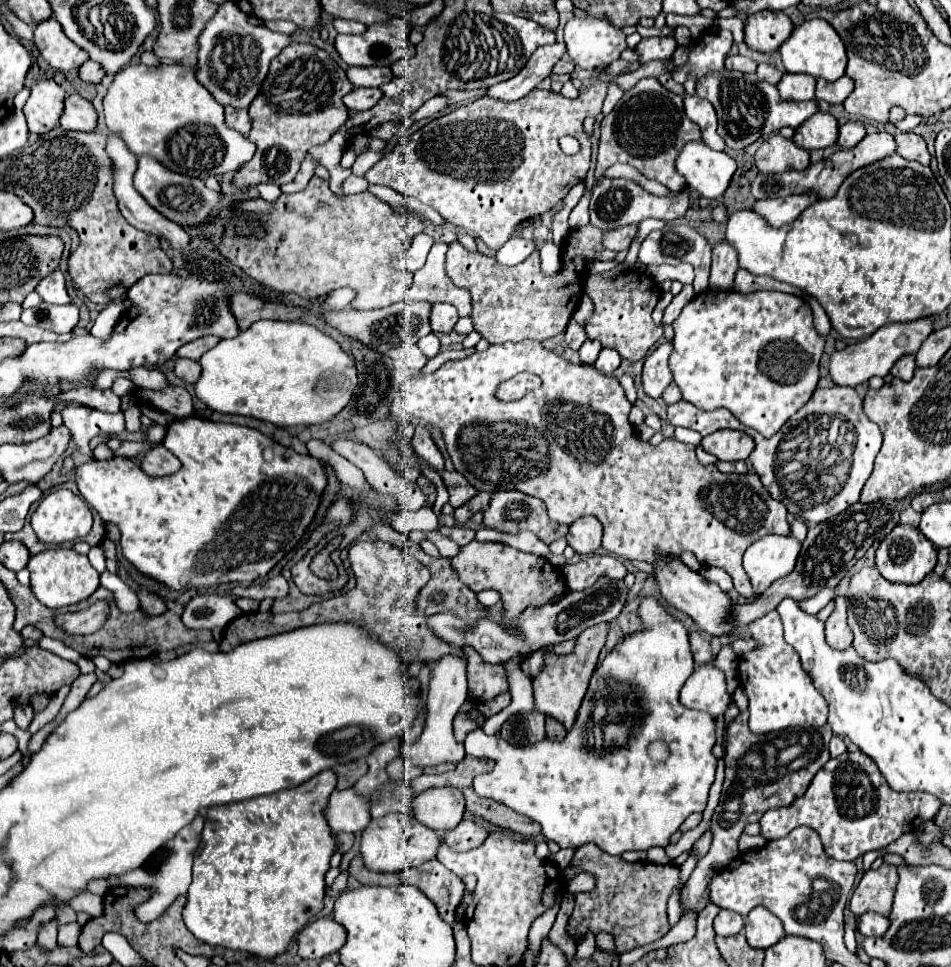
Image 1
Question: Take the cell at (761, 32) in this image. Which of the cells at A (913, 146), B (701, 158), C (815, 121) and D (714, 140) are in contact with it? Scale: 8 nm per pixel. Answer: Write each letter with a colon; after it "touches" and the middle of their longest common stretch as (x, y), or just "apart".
A: apart
B: apart
C: apart
D: apart

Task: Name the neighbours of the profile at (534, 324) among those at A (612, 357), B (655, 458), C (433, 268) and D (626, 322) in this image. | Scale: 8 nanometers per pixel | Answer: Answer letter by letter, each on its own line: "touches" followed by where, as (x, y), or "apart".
A: apart
B: touches (516, 340)
C: touches (455, 283)
D: touches (584, 283)

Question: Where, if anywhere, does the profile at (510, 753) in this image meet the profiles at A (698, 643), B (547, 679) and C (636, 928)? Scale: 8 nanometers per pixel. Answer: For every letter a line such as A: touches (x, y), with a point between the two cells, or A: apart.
A: touches (690, 650)
B: touches (584, 696)
C: touches (599, 849)

